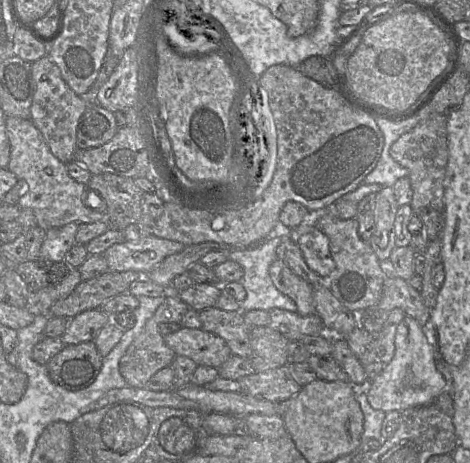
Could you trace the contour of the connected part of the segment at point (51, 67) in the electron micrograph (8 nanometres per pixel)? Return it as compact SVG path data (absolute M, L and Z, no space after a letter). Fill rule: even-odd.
M46 55L32 63L35 90L30 107L31 121L41 132L51 153L61 162L73 161L77 148L77 127L88 107L85 97L75 94L63 80L60 69Z

